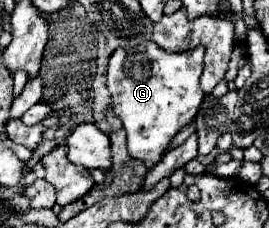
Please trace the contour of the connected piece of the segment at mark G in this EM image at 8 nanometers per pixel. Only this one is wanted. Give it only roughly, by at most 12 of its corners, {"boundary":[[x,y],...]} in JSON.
{"boundary":[[203,47],[109,57],[131,157],[149,169],[197,115]]}

